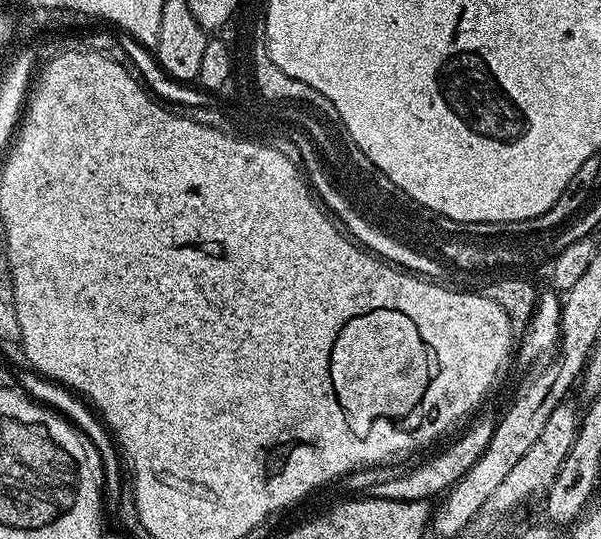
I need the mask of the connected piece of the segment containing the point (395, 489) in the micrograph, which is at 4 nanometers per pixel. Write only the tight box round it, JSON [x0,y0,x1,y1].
[368,413,497,500]

